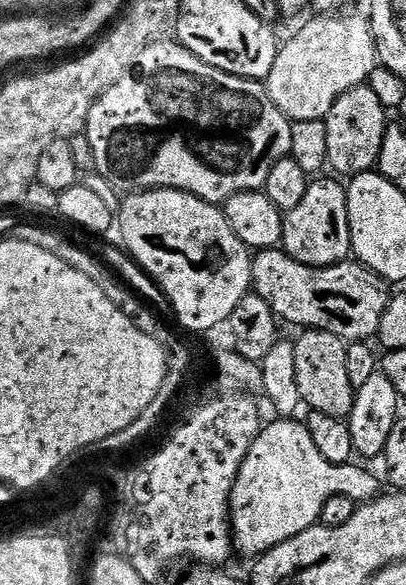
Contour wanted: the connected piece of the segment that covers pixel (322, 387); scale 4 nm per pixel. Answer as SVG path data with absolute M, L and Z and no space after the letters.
M307 329L300 335L302 336L301 339L296 340L296 346L299 350L297 355L298 383L304 404L314 413L322 413L342 419L348 418L353 411L355 396L351 375L349 374L349 345L339 335L331 335L322 329Z

